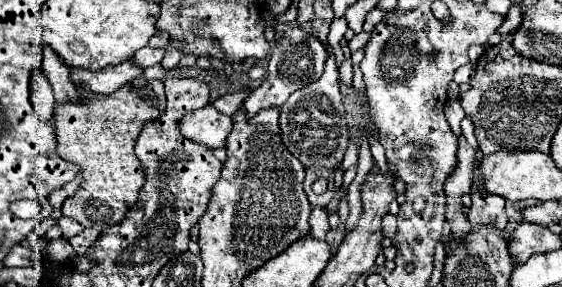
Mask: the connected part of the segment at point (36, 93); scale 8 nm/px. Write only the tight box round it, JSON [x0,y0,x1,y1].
[30,69,56,121]

